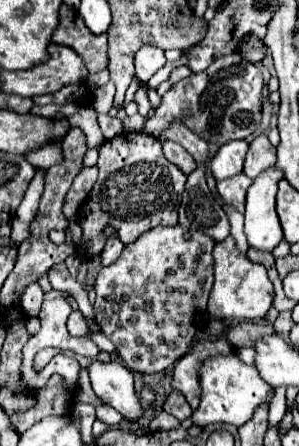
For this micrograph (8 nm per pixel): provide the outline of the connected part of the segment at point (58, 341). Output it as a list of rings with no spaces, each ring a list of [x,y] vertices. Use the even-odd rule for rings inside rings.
[[[56,297],[52,301],[42,303],[42,311],[38,317],[42,329],[40,329],[40,333],[32,335],[30,341],[22,349],[22,353],[24,353],[24,359],[22,359],[24,389],[36,391],[44,385],[44,375],[34,377],[34,369],[32,369],[32,361],[36,357],[36,353],[44,347],[56,347],[56,349],[80,353],[86,357],[98,355],[98,347],[88,337],[72,337],[68,333],[66,319],[70,313],[72,313],[72,307],[62,297]]]

